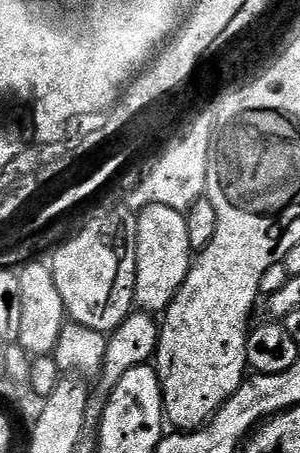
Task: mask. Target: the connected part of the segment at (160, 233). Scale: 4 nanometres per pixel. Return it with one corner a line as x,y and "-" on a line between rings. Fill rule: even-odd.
150,205
138,210
137,223
137,271
135,272
135,305
144,313
162,315
177,295
181,283
185,283
191,270
193,250
189,243
189,227
184,214
173,207

